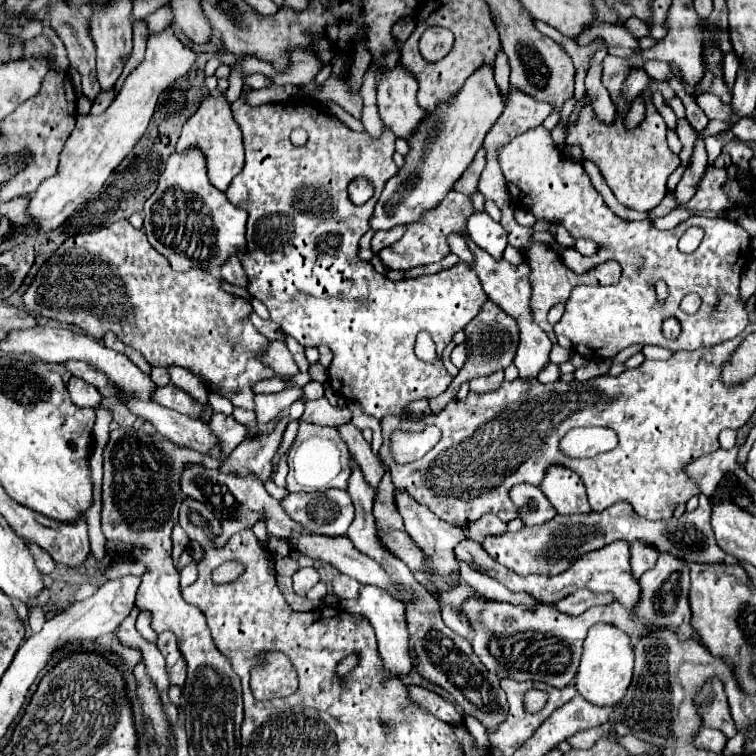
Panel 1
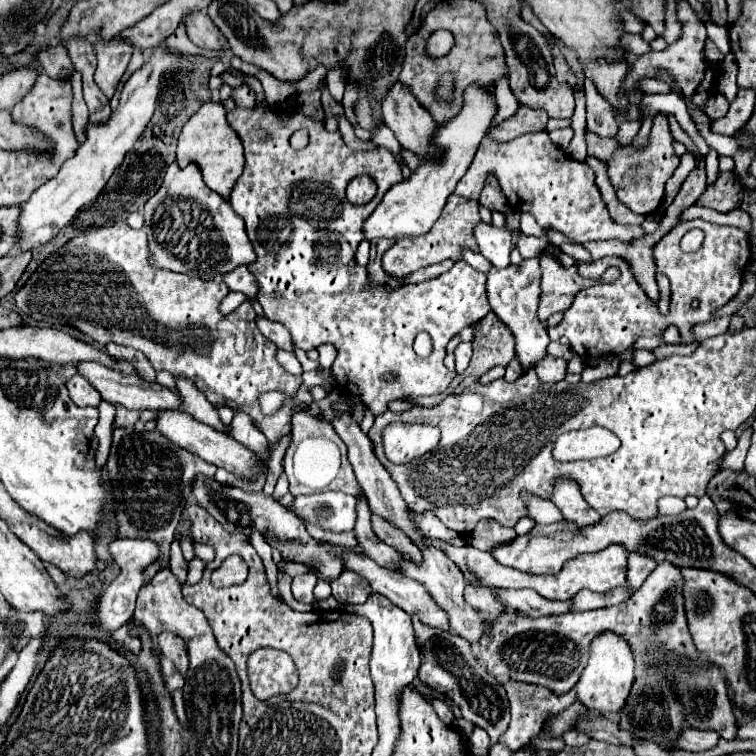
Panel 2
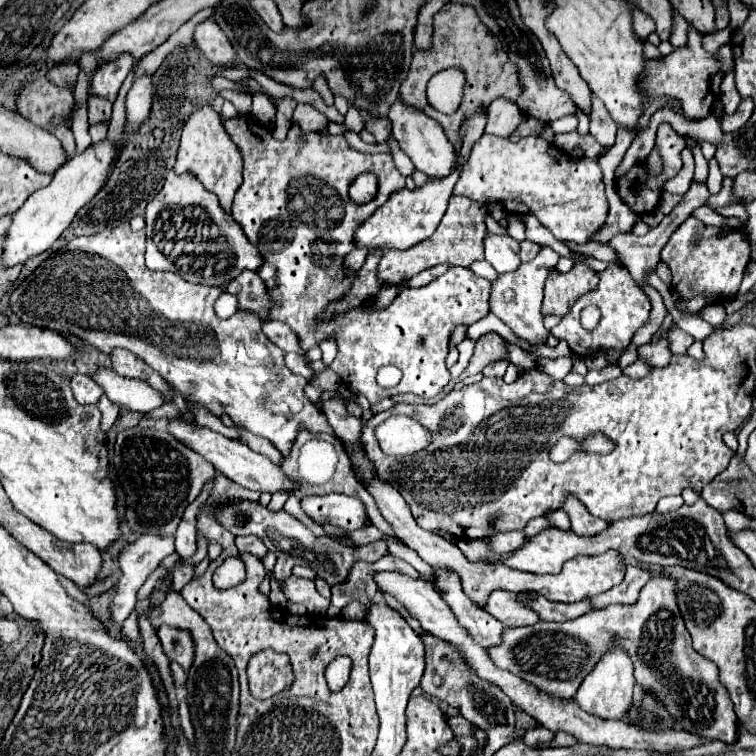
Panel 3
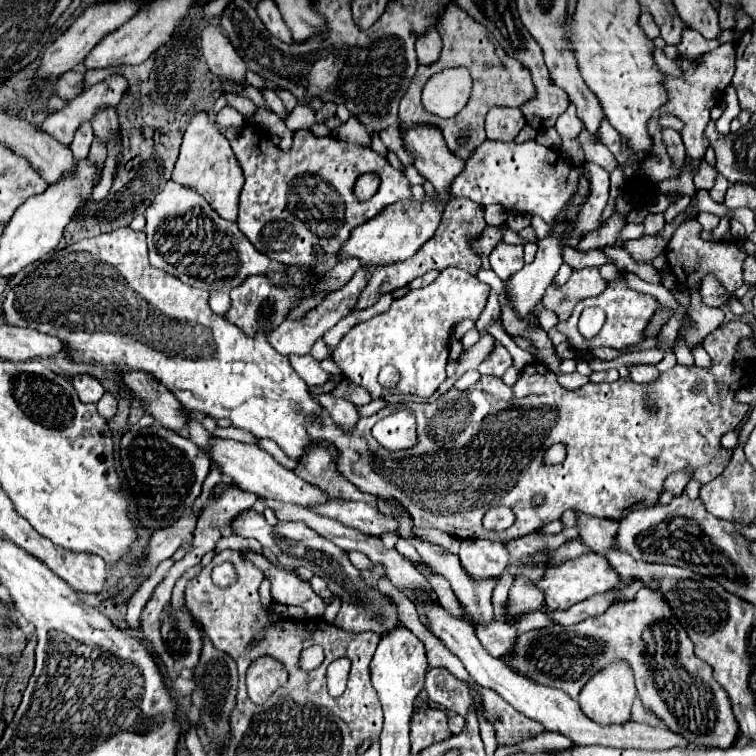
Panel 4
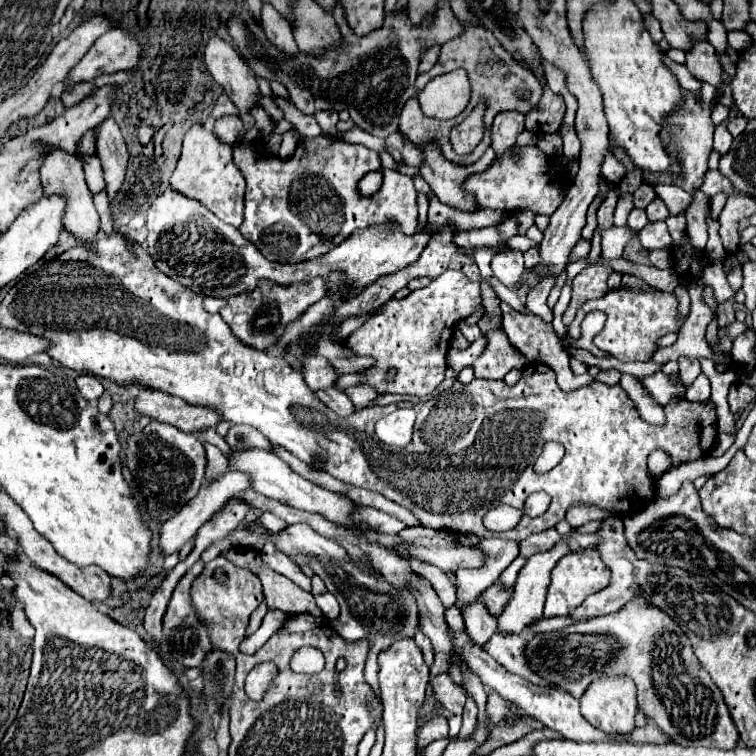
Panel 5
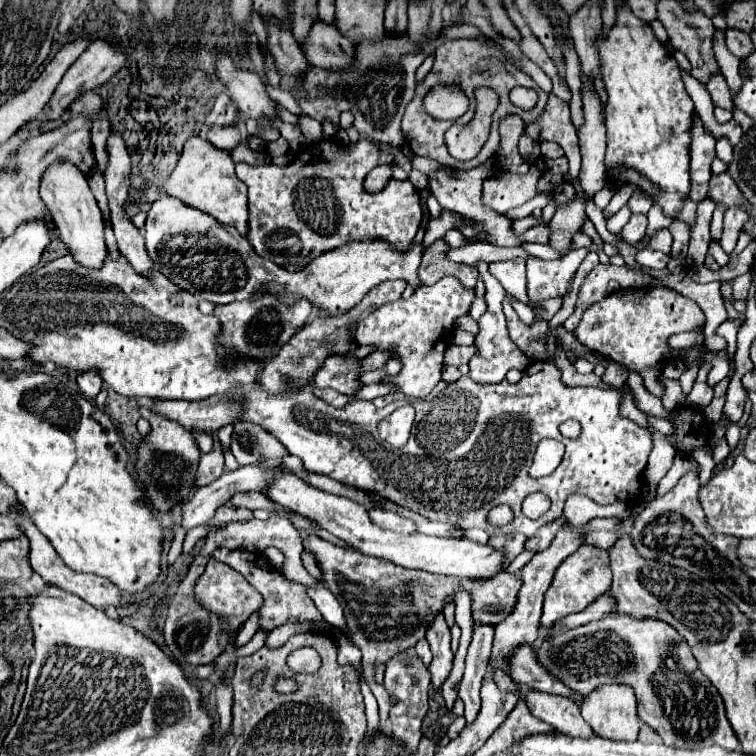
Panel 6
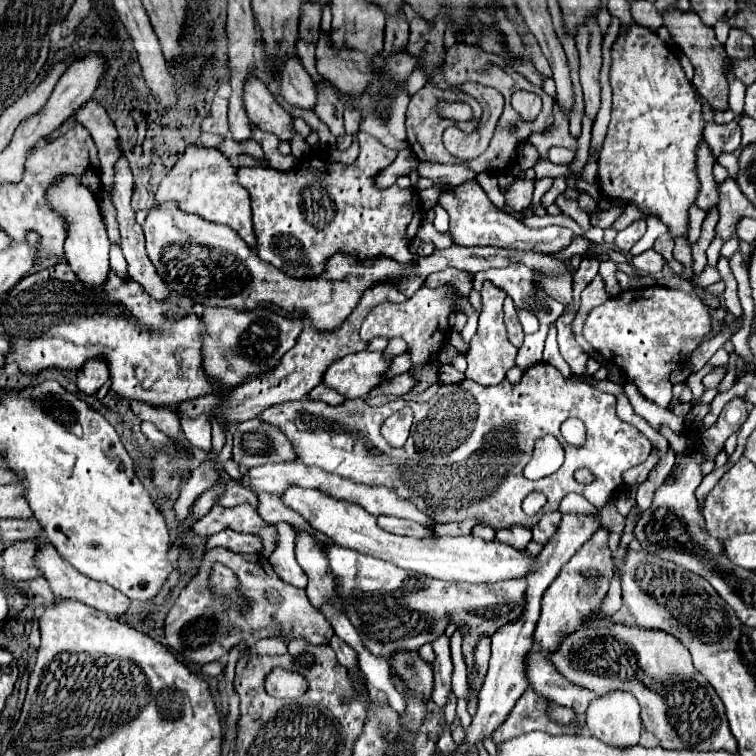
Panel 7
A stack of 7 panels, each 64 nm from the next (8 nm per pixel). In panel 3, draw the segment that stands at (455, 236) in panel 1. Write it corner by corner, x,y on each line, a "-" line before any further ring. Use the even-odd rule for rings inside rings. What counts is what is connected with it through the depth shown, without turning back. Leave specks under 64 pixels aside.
484,260
472,262
470,268
476,272
476,276
482,276
482,278
486,278
486,280
494,280
494,278
496,278
496,270
492,268
492,264
488,264
488,262
484,262

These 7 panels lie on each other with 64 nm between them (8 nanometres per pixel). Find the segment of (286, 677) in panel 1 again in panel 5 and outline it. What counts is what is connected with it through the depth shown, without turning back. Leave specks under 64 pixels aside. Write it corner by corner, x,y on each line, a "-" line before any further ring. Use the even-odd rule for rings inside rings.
262,662
258,666
254,666
246,678
246,694
260,702
268,690
268,686
272,684
272,680
276,678
276,664
272,662

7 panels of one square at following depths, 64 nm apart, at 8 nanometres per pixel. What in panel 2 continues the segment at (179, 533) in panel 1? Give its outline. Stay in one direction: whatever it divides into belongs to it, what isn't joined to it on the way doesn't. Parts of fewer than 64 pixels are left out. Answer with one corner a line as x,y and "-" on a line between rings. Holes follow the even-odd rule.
176,534
176,538
174,538
174,542
172,542
172,558
170,558
170,568
172,568
172,572
176,574
176,578
184,584
184,580
186,580
186,570
188,570
188,564
186,564
186,560
182,558
182,550
180,550
180,536

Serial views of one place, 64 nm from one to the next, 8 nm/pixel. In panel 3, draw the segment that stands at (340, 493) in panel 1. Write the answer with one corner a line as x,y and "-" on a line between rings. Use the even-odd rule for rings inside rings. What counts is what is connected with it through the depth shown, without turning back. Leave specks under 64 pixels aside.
324,494
308,496
300,500
302,510
318,524
330,524
338,530
352,532
362,526
366,508
358,498
344,494

